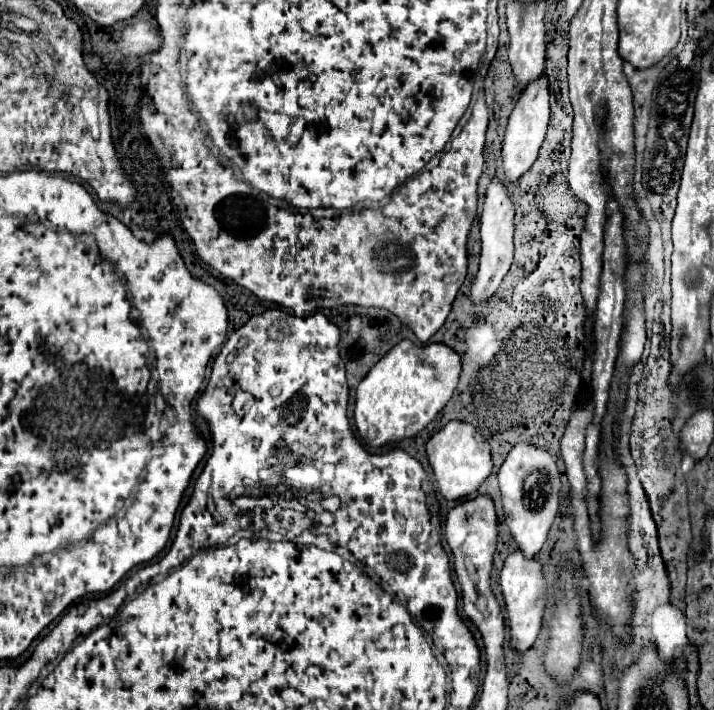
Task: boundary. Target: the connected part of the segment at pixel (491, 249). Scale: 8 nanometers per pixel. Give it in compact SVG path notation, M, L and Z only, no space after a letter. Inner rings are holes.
M491 180L487 186L485 206L481 214L481 264L471 286L471 302L481 304L489 300L497 292L511 264L513 264L513 204L509 200L505 184L499 180Z

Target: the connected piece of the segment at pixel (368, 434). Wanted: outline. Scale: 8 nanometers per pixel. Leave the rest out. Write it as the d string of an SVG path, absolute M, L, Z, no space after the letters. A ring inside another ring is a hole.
M409 340L399 342L385 354L361 380L355 392L353 420L359 436L371 448L381 448L389 442L399 442L415 436L449 402L457 388L461 372L461 358L455 350L443 344L413 346Z

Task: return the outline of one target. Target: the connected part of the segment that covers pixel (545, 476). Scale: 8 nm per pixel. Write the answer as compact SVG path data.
M517 444L503 462L497 478L499 478L505 522L509 526L509 532L517 548L523 552L523 556L527 560L533 560L539 554L543 542L547 540L549 528L559 510L561 480L559 480L557 464L551 458L551 454L531 444Z

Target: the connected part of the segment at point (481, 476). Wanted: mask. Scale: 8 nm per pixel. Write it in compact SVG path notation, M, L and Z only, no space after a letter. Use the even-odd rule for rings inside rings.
M449 422L427 442L427 458L435 474L435 484L445 500L461 500L487 480L491 474L491 448L489 442L467 422Z

